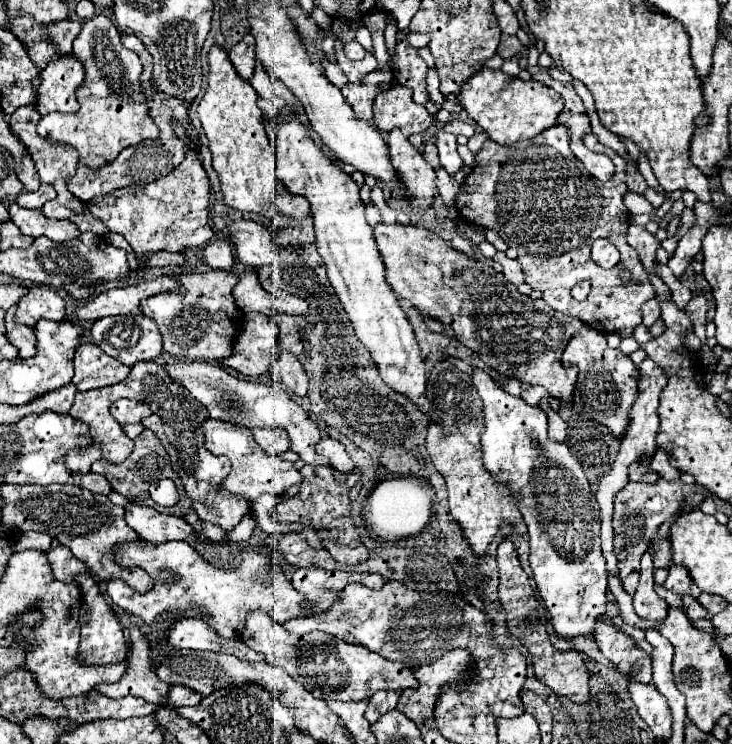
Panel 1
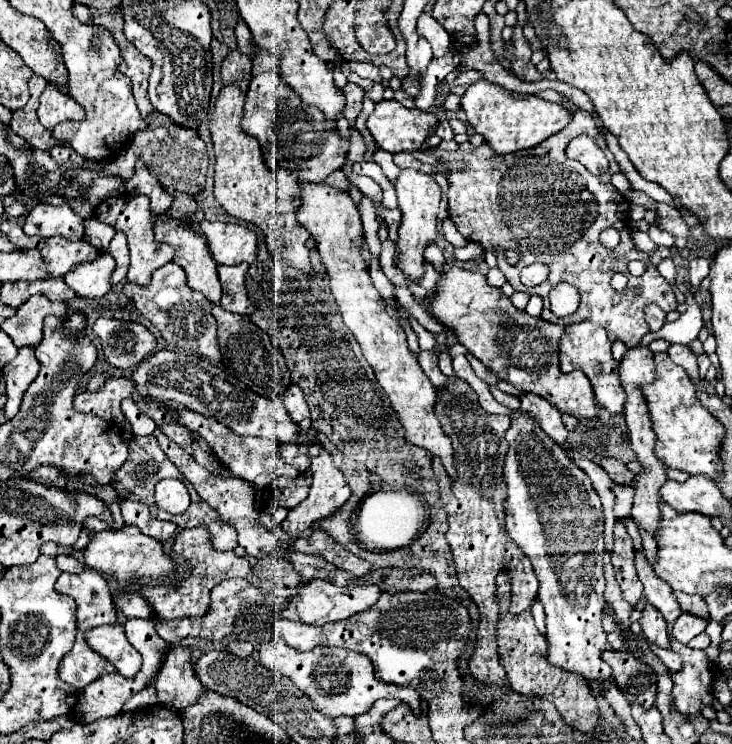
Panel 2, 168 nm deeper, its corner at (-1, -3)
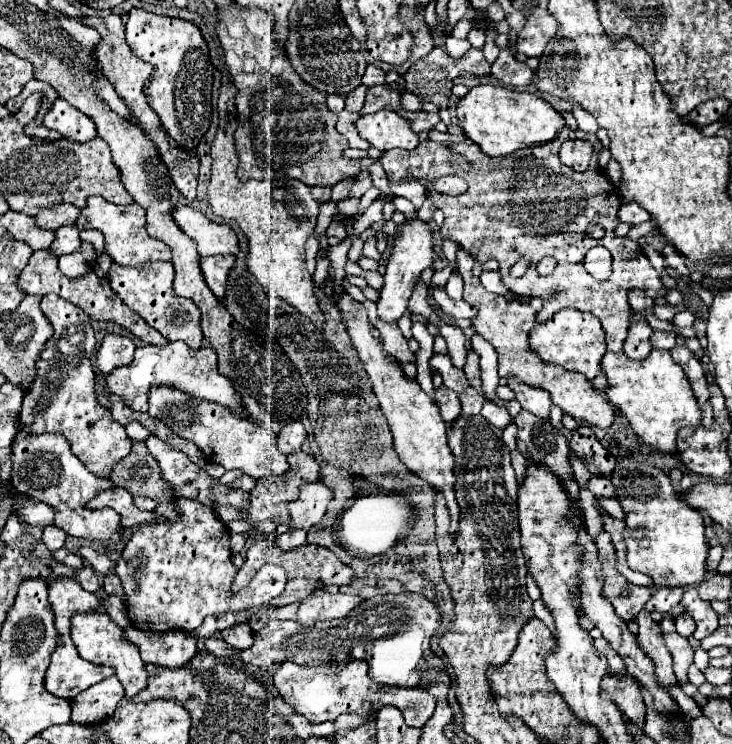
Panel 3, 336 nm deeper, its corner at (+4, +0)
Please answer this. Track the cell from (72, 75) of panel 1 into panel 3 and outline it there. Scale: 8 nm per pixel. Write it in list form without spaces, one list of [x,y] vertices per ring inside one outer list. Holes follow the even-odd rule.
[[[59,98],[51,112],[45,116],[43,124],[51,130],[57,130],[63,138],[71,140],[71,142],[89,142],[97,136],[97,128],[93,124],[91,118],[87,118],[83,112],[75,110],[69,102],[63,102],[63,98]]]

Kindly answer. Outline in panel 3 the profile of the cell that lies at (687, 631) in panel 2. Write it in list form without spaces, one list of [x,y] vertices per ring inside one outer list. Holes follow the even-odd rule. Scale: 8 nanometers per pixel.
[[[681,614],[679,618],[675,618],[675,626],[677,626],[677,634],[683,638],[693,636],[693,632],[695,632],[695,620],[687,614]]]

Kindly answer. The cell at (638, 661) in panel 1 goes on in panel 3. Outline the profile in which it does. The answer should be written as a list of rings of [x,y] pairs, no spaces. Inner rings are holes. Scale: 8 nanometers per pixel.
[[[605,676],[603,678],[603,696],[607,696],[607,700],[611,700],[621,714],[629,720],[635,722],[637,726],[645,724],[645,704],[641,698],[641,688],[635,680],[631,678],[621,678],[617,676]]]

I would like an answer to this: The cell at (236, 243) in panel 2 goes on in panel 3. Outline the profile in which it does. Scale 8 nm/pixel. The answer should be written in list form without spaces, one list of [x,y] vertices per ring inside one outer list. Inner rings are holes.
[[[177,206],[171,210],[177,226],[197,242],[199,256],[215,254],[237,254],[239,244],[231,226],[211,222],[207,216],[191,206]]]

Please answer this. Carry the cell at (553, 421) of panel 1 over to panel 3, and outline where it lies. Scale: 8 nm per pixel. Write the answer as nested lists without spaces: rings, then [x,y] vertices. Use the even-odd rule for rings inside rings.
[[[509,378],[507,384],[515,390],[517,402],[519,402],[525,410],[529,410],[531,414],[535,414],[535,416],[539,416],[539,418],[543,418],[543,420],[549,418],[551,398],[549,398],[549,394],[547,394],[545,390],[541,390],[541,388],[531,388],[531,386],[515,380],[515,378]]]

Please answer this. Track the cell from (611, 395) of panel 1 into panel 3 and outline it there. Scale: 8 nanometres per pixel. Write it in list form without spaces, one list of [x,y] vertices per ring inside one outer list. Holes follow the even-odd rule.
[[[565,308],[559,310],[555,316],[551,316],[547,322],[535,324],[529,332],[529,350],[535,352],[543,362],[561,364],[567,371],[580,372],[583,376],[587,376],[587,380],[593,384],[595,390],[607,388],[607,378],[599,366],[607,350],[605,336],[599,318],[595,318],[589,312]]]

